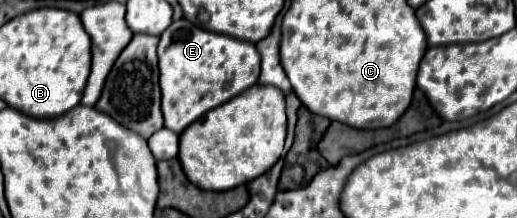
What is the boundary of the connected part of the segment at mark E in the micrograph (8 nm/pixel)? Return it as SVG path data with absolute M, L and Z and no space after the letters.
M188 19L170 23L160 35L157 55L160 59L161 110L166 127L178 135L206 111L252 87L260 75L260 55L254 43L200 29Z

